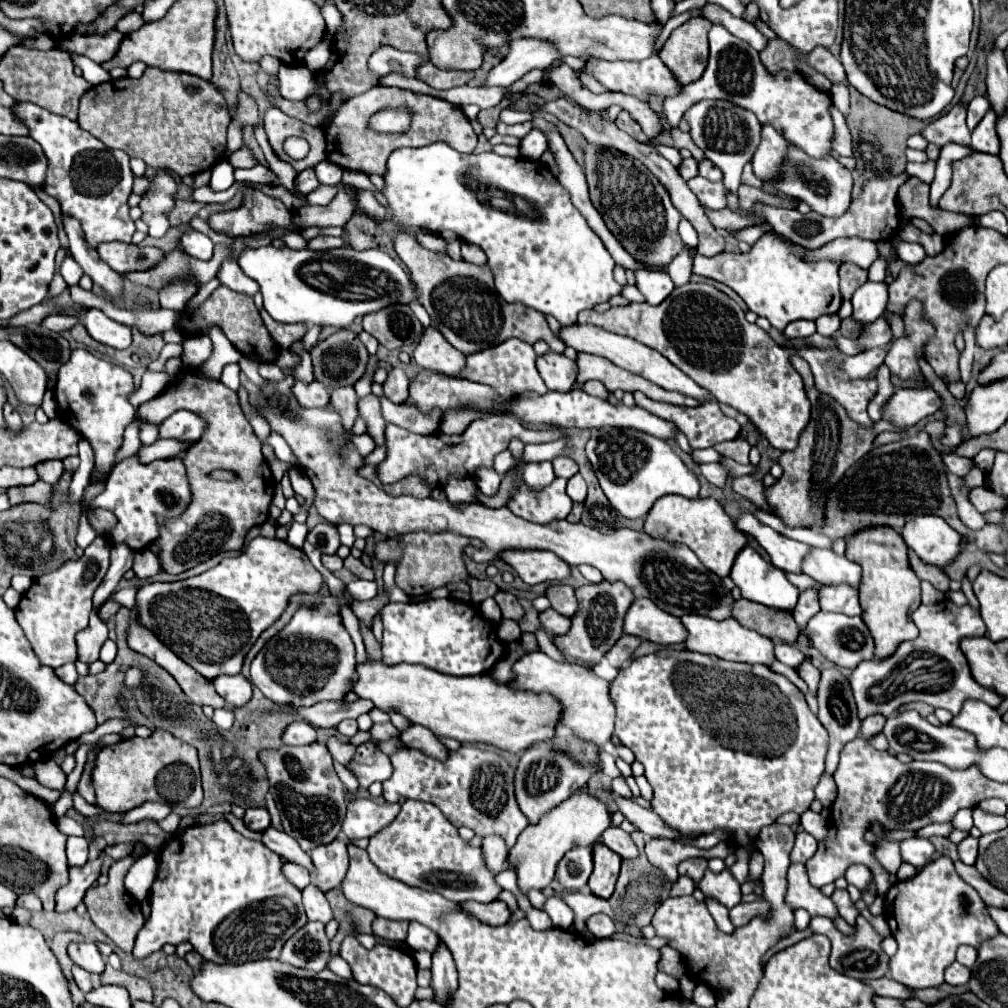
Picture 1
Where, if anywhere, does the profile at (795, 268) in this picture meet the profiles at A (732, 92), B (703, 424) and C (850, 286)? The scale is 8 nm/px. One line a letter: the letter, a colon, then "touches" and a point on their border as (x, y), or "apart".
A: apart
B: apart
C: touches (838, 283)

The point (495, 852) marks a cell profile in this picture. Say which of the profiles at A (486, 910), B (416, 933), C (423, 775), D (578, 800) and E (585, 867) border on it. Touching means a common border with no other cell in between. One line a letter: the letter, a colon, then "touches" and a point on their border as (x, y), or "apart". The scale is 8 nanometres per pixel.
A: apart
B: apart
C: touches (499, 837)
D: touches (506, 858)
E: apart

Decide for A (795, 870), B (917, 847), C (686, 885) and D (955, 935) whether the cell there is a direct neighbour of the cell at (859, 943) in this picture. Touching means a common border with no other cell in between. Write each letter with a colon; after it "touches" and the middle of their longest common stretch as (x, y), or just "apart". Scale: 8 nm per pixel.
A: touches (823, 916)
B: apart
C: apart
D: touches (888, 966)

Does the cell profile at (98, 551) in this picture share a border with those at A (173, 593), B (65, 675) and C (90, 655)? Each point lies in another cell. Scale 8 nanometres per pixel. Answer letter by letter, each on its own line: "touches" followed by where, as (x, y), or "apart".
A: apart
B: touches (63, 664)
C: touches (80, 631)

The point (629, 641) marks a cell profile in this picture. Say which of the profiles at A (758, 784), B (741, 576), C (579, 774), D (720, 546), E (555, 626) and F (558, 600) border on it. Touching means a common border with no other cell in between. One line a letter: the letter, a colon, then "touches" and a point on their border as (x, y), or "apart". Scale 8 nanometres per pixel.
A: touches (625, 662)
B: apart
C: apart
D: apart
E: apart
F: apart

